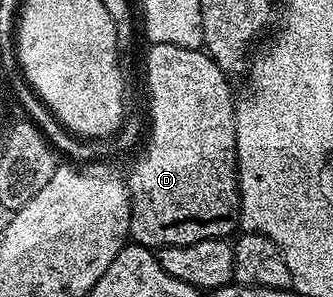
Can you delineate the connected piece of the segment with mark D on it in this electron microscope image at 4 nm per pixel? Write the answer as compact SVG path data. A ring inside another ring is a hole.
M157 43L149 50L147 94L151 97L151 120L149 116L147 151L136 160L129 177L130 237L148 248L197 244L197 240L210 238L230 239L240 225L239 173L235 167L236 99L231 98L229 75L202 49Z

